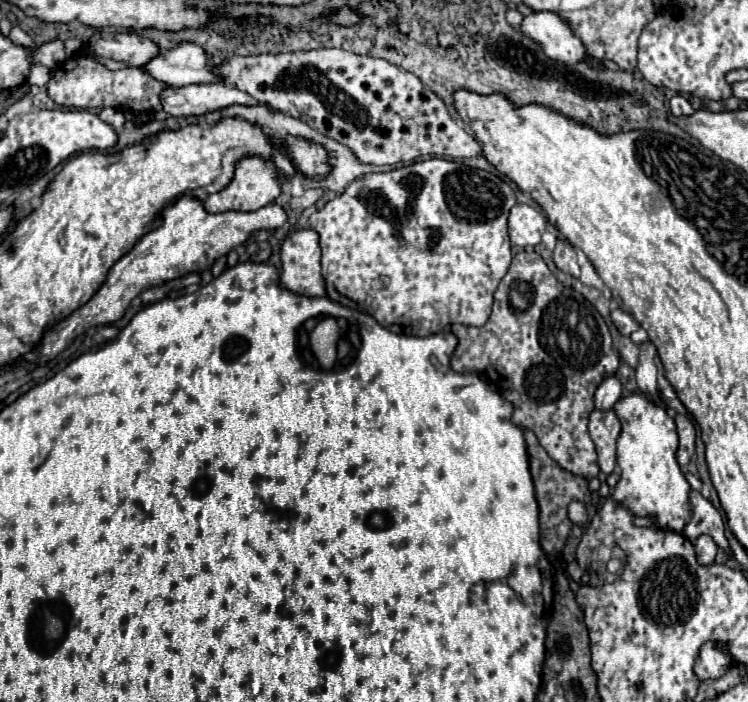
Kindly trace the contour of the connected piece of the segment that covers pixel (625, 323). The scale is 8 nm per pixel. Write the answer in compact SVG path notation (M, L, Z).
M614 309L612 311L612 321L616 325L616 329L622 333L622 335L630 335L632 331L636 331L640 325L634 321L634 317L630 317L626 311L622 309Z

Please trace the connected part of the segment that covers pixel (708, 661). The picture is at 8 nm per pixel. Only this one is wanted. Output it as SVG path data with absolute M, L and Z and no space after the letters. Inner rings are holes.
M706 643L696 661L696 675L700 681L722 677L732 667L732 659L722 653L714 643Z

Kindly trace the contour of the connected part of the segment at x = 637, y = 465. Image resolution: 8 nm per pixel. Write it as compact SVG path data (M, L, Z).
M640 391L620 397L614 405L614 413L622 425L618 435L618 465L622 473L612 497L634 515L654 515L656 527L682 533L692 511L688 503L690 485L676 461L678 435L674 419L664 405L648 399Z

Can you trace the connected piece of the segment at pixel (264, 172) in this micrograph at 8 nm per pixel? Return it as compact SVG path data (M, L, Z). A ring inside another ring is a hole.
M246 155L236 163L236 171L232 181L218 193L208 195L204 207L208 213L224 213L224 211L256 211L268 203L272 203L280 195L280 171L276 169L274 161Z

